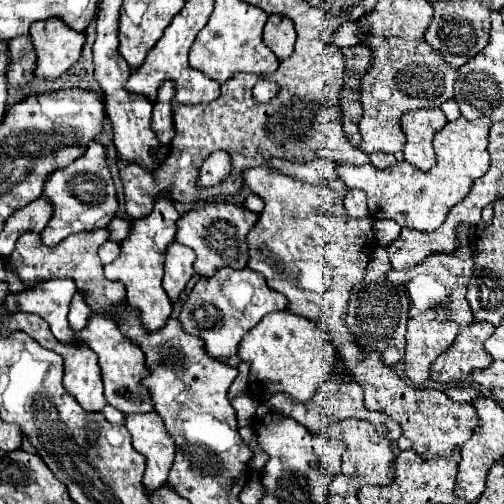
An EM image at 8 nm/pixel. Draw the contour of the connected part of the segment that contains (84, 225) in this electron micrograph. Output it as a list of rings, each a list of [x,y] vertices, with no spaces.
[[[92,141],[88,145],[88,151],[80,159],[76,159],[64,169],[54,171],[48,177],[44,185],[44,197],[54,205],[54,215],[48,221],[46,229],[42,231],[42,241],[48,247],[56,247],[62,239],[66,239],[72,233],[104,229],[116,217],[118,211],[116,187],[104,155],[106,155],[104,145]]]

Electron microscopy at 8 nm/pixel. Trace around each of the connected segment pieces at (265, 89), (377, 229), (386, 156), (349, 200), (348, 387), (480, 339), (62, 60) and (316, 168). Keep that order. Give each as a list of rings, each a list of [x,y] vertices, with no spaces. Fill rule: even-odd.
[[[262,79],[262,81],[256,83],[254,97],[256,97],[258,101],[270,101],[276,93],[278,93],[278,87],[276,87],[274,81],[264,81],[264,79]]]
[[[382,219],[382,221],[374,221],[374,233],[376,233],[376,239],[380,245],[390,245],[398,235],[400,235],[400,225],[396,225],[396,221],[388,221],[388,219]]]
[[[372,153],[372,155],[370,155],[370,163],[372,163],[374,167],[378,167],[378,169],[386,169],[386,167],[394,165],[396,159],[394,159],[392,153]]]
[[[350,189],[344,197],[344,207],[350,217],[364,217],[368,215],[366,207],[366,193],[360,193],[360,189]]]
[[[326,381],[320,389],[318,389],[318,395],[308,401],[308,403],[296,403],[292,401],[286,393],[282,395],[272,395],[264,401],[264,405],[274,411],[274,413],[282,413],[282,415],[288,415],[292,419],[296,419],[298,423],[302,423],[306,429],[310,429],[312,433],[320,433],[320,431],[326,431],[330,423],[336,423],[336,421],[344,421],[344,419],[352,419],[352,417],[358,417],[358,419],[364,419],[364,421],[370,421],[376,431],[380,431],[386,439],[390,441],[398,441],[402,437],[402,429],[396,421],[388,419],[388,415],[384,413],[376,413],[376,411],[368,411],[364,407],[364,401],[362,401],[362,389],[358,383],[338,383],[338,381]]]
[[[478,323],[464,327],[454,345],[442,353],[432,367],[432,381],[458,383],[464,381],[474,369],[484,369],[492,363],[492,357],[484,351],[484,341],[492,335],[492,323]]]
[[[58,17],[32,23],[30,35],[38,55],[38,79],[58,79],[64,75],[80,59],[86,43],[86,33],[70,29]]]
[[[270,159],[268,167],[274,171],[280,171],[284,175],[290,175],[294,179],[300,179],[300,181],[320,183],[320,185],[328,185],[330,189],[336,189],[336,191],[346,191],[346,185],[340,181],[340,177],[336,177],[336,165],[328,159],[314,159],[314,161],[302,163],[302,165],[282,161],[282,159]]]

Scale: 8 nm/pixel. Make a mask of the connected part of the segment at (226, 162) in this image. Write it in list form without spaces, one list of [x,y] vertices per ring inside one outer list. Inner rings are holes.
[[[226,151],[212,153],[200,168],[198,189],[206,189],[206,187],[214,187],[222,183],[230,175],[230,169],[232,169],[232,161]]]

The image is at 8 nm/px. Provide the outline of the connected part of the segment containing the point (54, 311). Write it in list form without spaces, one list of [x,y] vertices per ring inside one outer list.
[[[54,277],[24,293],[8,295],[4,303],[6,303],[6,309],[28,311],[44,317],[50,323],[54,337],[60,343],[68,343],[72,341],[72,335],[74,335],[74,331],[68,325],[68,309],[74,293],[76,293],[76,285],[72,279]]]

